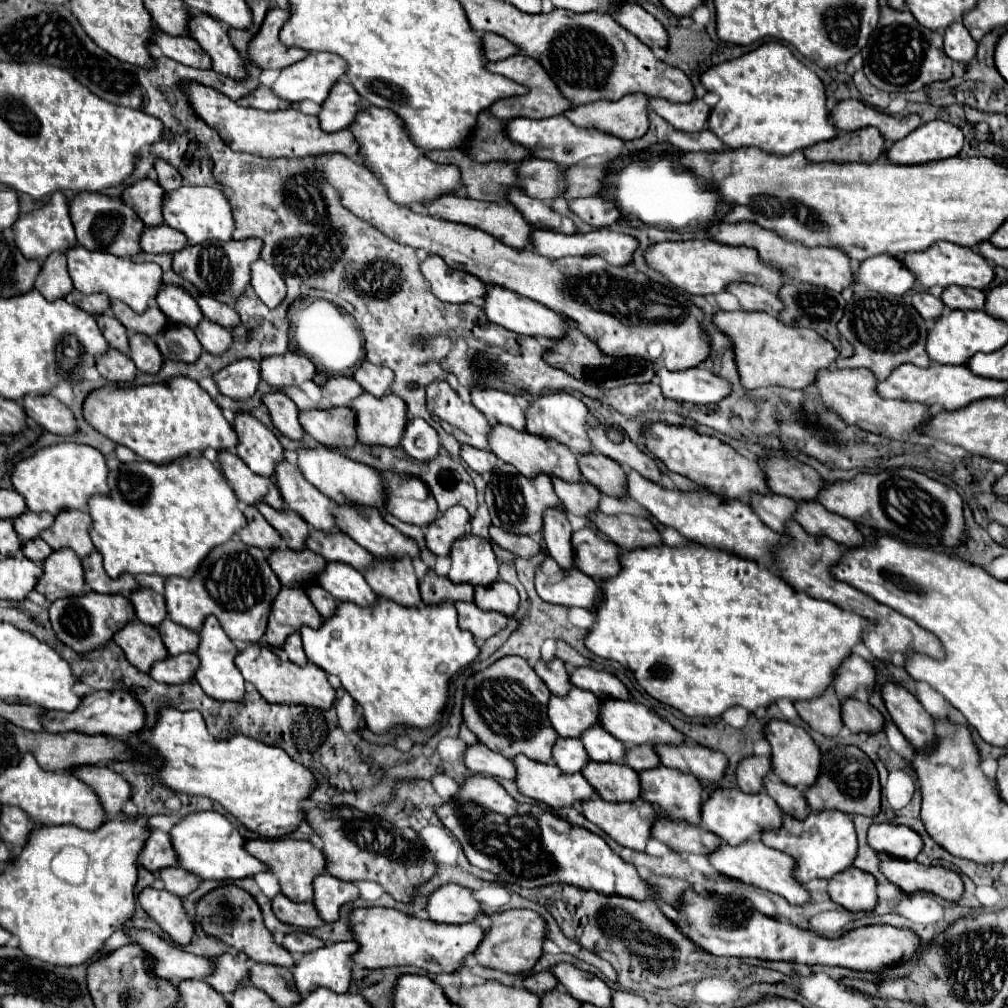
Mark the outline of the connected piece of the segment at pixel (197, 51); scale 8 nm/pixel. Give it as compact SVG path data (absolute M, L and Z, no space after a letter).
M155 31L153 41L163 49L163 55L195 69L211 69L211 57L199 47L193 37L171 37L163 31Z

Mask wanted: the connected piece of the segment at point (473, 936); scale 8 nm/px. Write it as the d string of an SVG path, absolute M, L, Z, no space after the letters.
M387 907L355 909L351 913L351 927L355 941L361 943L361 951L353 955L353 961L361 963L367 969L413 965L429 973L455 973L485 937L485 931L475 923L443 925L437 921L417 919Z

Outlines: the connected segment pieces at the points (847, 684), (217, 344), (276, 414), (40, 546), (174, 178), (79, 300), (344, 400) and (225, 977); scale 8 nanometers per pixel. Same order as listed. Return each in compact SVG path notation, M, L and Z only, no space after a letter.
M849 655L841 661L833 677L833 689L839 697L853 697L857 689L873 689L875 669L859 655Z
M201 319L201 323L195 327L195 335L197 335L197 339L199 339L199 343L203 345L203 349L205 351L209 351L209 353L223 353L223 351L227 351L229 349L229 345L231 345L231 333L229 333L229 329L225 329L225 327L221 327L219 323L211 323L209 319Z
M273 391L263 395L263 405L267 407L273 425L285 437L299 441L305 435L303 427L299 425L299 409L283 391Z
M29 539L29 541L25 541L23 545L21 545L21 553L27 557L27 559L31 559L31 561L35 561L35 563L39 563L41 565L41 559L47 559L47 555L51 555L51 547L43 541L43 539Z
M163 159L155 161L155 171L157 171L157 183L165 191L173 191L175 187L181 187L179 171L175 171L175 167L171 167L167 161L163 161Z
M73 289L71 293L65 295L65 299L67 299L67 303L77 305L77 307L81 307L83 311L87 311L91 315L99 315L99 313L105 313L109 309L107 295L99 295L99 293L95 293L95 295L83 295L83 293L79 293L79 291Z
M329 377L325 385L321 385L321 395L331 401L333 407L347 407L351 399L359 397L363 389L353 377Z
M245 953L215 957L215 975L207 975L203 981L209 983L215 991L231 995L239 983L249 983L249 957Z

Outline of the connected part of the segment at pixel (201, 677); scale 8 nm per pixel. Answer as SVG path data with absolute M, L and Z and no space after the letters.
M209 615L203 621L203 625L197 633L199 633L199 647L197 647L195 653L199 657L199 669L195 671L195 681L201 685L201 689L209 697L213 697L217 701L239 701L239 699L243 699L245 681L241 677L241 671L233 663L233 659L237 655L237 649L231 643L231 639L221 631L219 621L213 615Z

